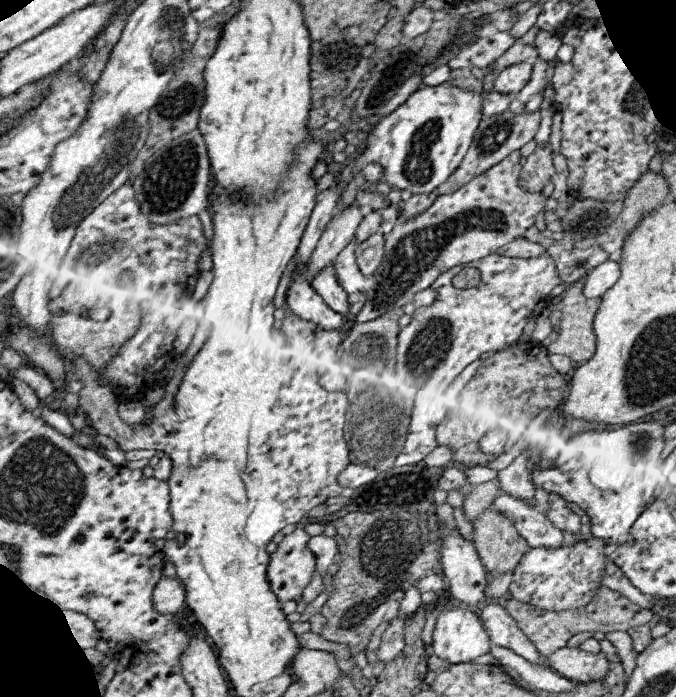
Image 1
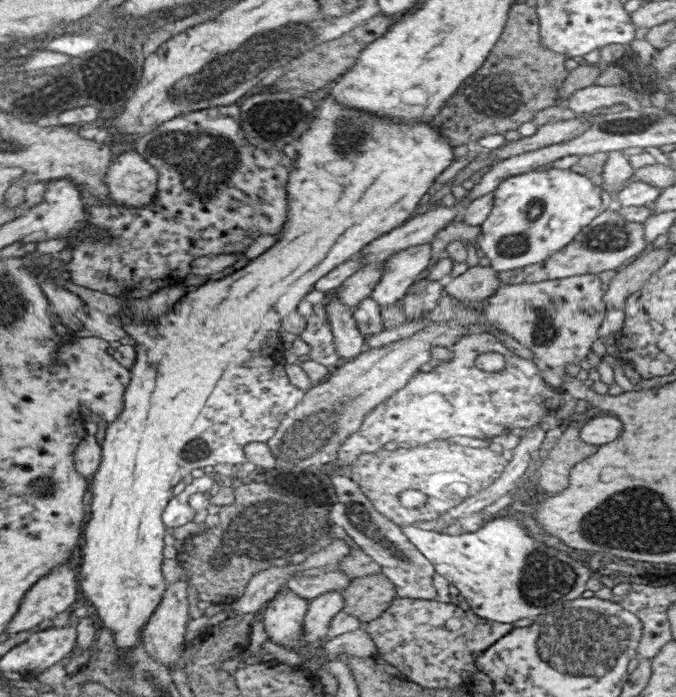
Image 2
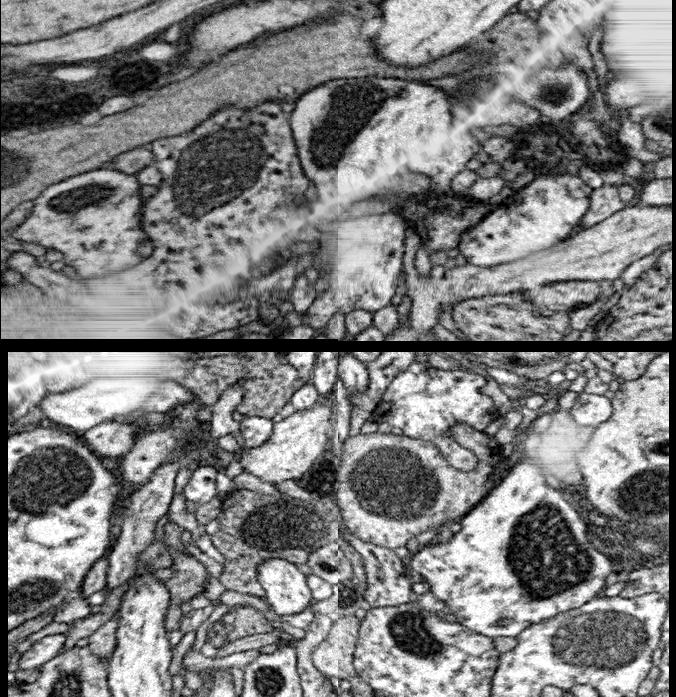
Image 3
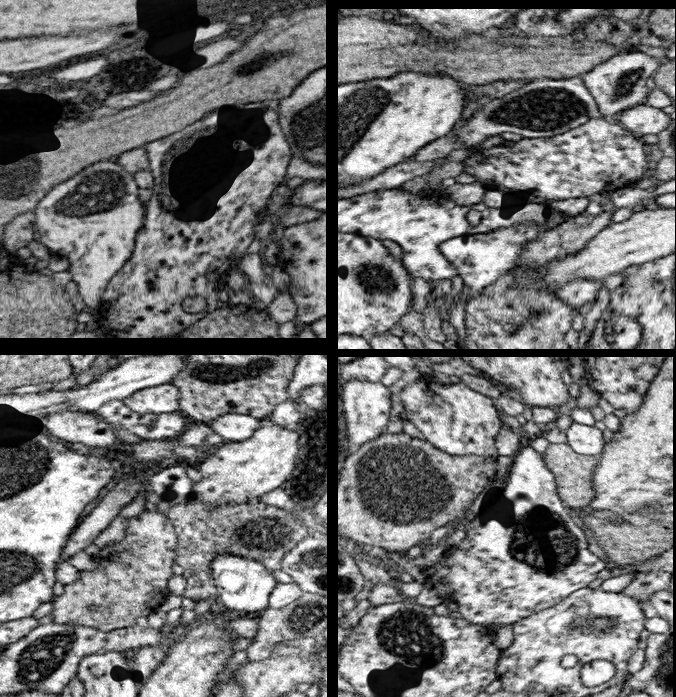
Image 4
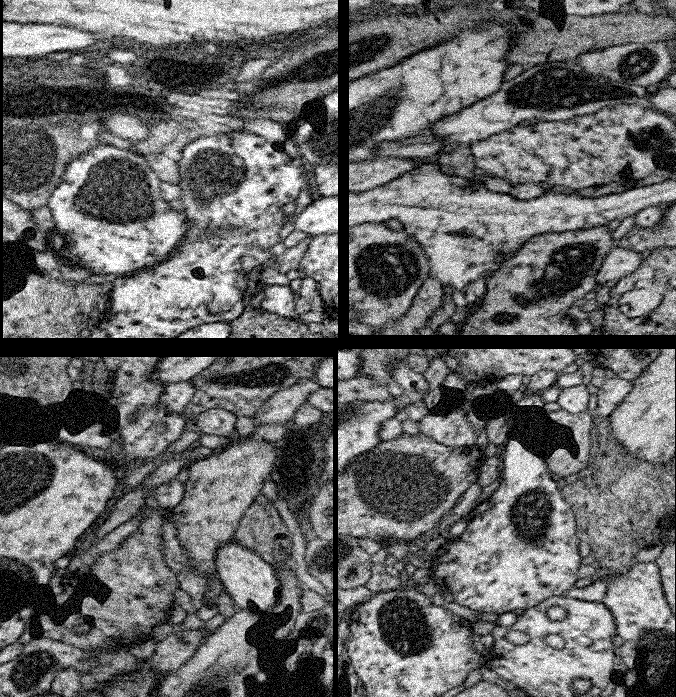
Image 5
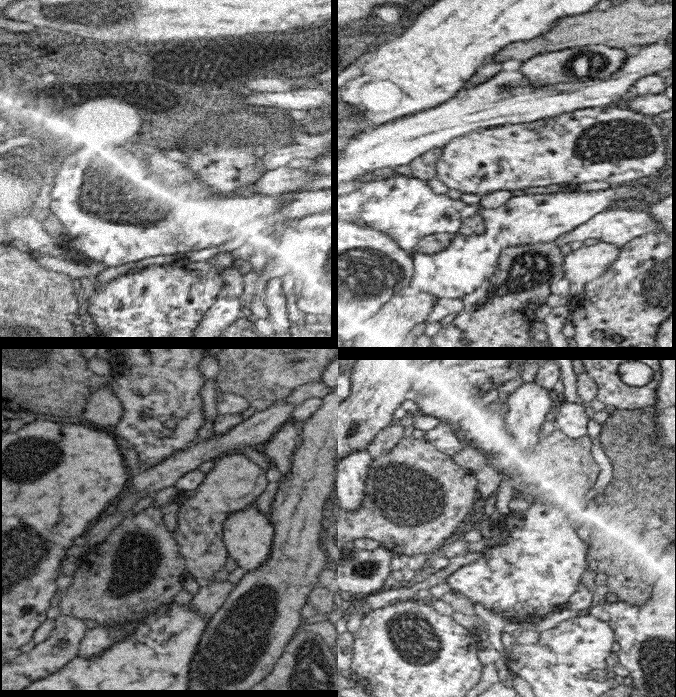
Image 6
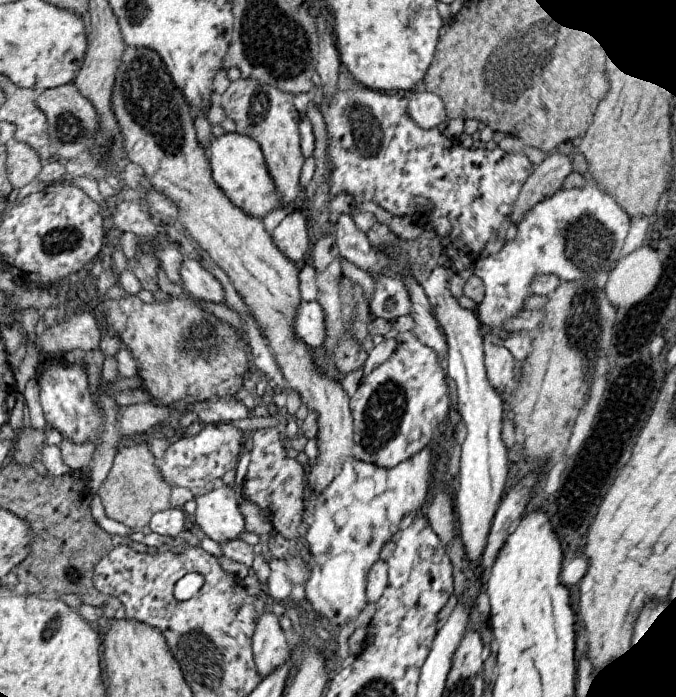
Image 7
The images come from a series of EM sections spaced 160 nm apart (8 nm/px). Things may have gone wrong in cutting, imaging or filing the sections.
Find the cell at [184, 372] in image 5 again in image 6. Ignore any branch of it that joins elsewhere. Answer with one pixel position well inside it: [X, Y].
[218, 317]

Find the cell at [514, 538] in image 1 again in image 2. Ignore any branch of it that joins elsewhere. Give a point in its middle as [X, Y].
[366, 598]

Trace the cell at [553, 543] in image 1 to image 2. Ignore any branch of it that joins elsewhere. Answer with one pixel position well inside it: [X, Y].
[406, 568]

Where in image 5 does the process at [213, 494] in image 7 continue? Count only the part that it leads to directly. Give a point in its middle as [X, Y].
[518, 543]

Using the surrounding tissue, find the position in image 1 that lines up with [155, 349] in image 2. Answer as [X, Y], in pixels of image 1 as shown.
[186, 443]

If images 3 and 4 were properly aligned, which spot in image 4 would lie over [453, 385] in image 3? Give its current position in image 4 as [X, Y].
[462, 396]

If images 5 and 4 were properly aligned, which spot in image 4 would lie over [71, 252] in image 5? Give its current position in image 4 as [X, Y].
[68, 249]

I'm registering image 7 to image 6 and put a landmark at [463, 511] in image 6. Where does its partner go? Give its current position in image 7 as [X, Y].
[161, 378]

